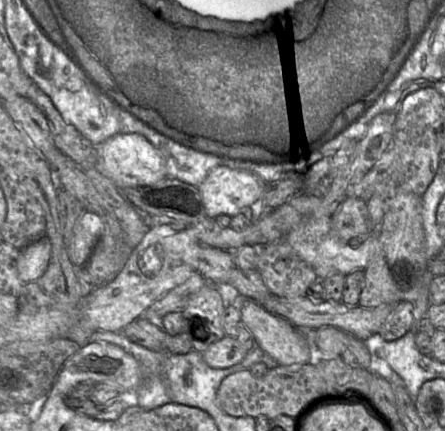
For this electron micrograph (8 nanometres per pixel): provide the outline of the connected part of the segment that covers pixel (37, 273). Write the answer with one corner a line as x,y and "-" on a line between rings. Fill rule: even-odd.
47,236
19,249
16,266
23,283
34,282
43,276
51,259
51,243

